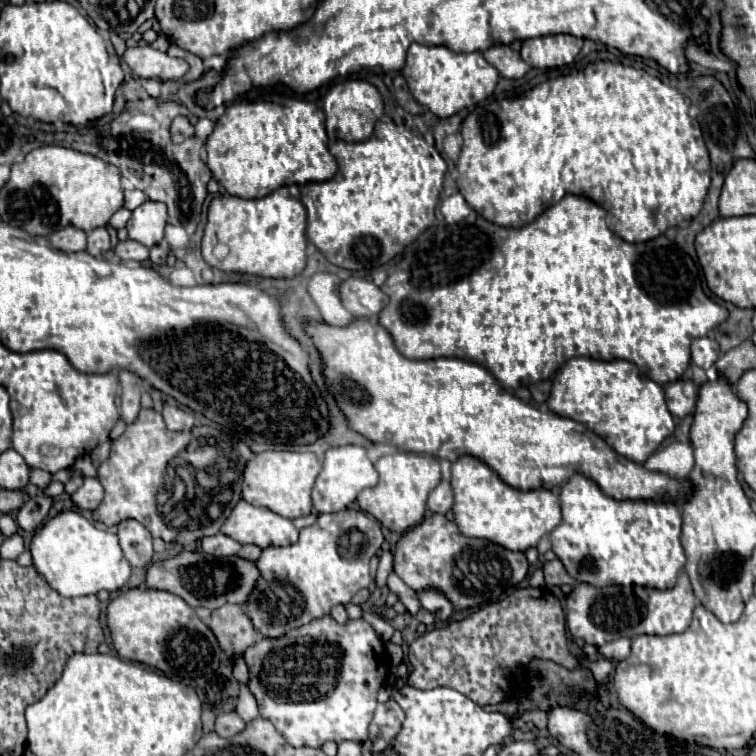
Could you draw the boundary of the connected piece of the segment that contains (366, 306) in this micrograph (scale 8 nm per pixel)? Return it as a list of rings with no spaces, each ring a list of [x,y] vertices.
[[[348,277],[346,281],[342,281],[340,299],[342,305],[358,319],[378,315],[388,301],[372,281],[366,281],[362,277]]]

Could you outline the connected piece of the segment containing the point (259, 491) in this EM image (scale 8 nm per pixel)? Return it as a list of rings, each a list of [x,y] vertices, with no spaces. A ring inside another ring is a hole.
[[[264,451],[254,455],[244,469],[242,499],[250,505],[270,509],[286,519],[298,519],[308,515],[312,509],[310,493],[314,481],[322,469],[322,463],[314,453],[294,453],[294,451]]]

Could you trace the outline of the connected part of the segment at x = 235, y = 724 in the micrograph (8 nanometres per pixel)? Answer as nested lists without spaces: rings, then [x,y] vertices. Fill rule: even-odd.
[[[232,711],[232,713],[220,713],[220,715],[216,717],[216,727],[214,727],[214,731],[216,731],[220,737],[232,737],[232,735],[240,733],[244,727],[246,727],[246,723]]]

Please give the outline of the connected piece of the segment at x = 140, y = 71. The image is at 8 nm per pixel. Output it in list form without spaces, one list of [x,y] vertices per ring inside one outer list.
[[[148,45],[128,47],[122,59],[142,79],[182,79],[188,71],[188,63],[184,59],[168,57]]]

